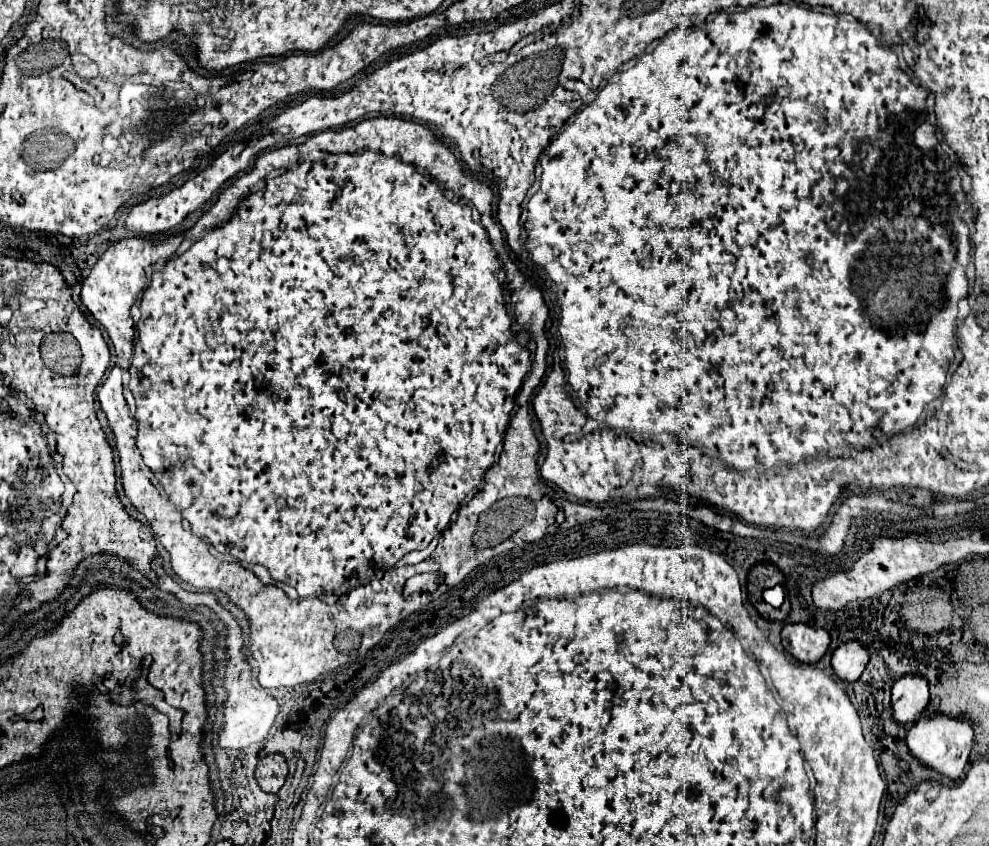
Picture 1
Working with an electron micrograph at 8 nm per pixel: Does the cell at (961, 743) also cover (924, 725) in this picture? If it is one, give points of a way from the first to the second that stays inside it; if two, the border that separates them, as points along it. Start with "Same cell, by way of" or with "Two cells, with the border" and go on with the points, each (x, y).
Same cell, by way of (945, 724)

